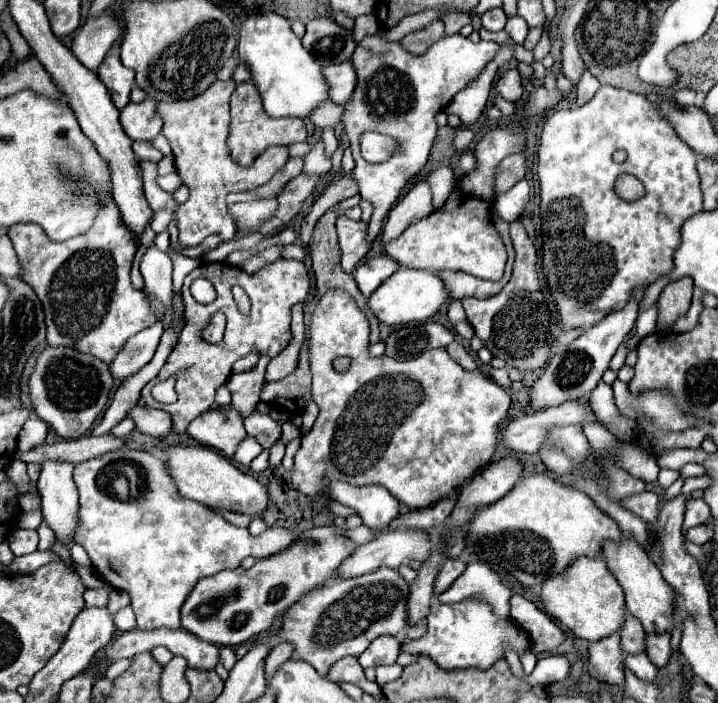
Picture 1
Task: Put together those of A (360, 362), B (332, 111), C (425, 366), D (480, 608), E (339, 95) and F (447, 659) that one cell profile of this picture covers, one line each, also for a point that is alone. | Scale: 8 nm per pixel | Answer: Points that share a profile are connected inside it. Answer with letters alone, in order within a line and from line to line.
A C
B
D F
E

